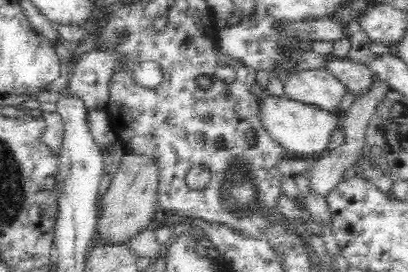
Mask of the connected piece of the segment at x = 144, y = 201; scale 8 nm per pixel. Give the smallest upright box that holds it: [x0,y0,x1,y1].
[88,153,159,251]

